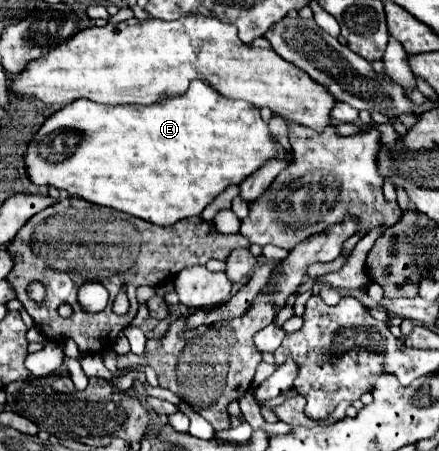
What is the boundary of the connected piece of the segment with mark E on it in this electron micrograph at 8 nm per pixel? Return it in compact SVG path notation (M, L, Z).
M192 81L190 89L182 97L172 97L172 99L166 99L166 101L158 101L154 105L98 105L90 99L78 99L72 105L62 107L58 113L54 113L40 127L40 131L30 141L26 157L24 157L32 183L36 183L36 185L54 185L58 189L66 189L72 197L82 197L82 199L92 201L96 205L106 205L106 207L112 207L116 211L140 217L144 221L150 221L150 223L162 225L162 227L174 225L180 219L198 217L204 211L204 207L210 205L226 187L240 185L246 177L250 177L254 171L258 171L270 159L282 159L282 161L292 163L292 153L288 153L286 149L282 149L282 145L278 141L274 141L274 137L270 135L268 123L262 121L262 117L260 117L260 111L254 105L248 105L246 101L226 101L224 97L216 97L216 91L210 89L202 81Z

